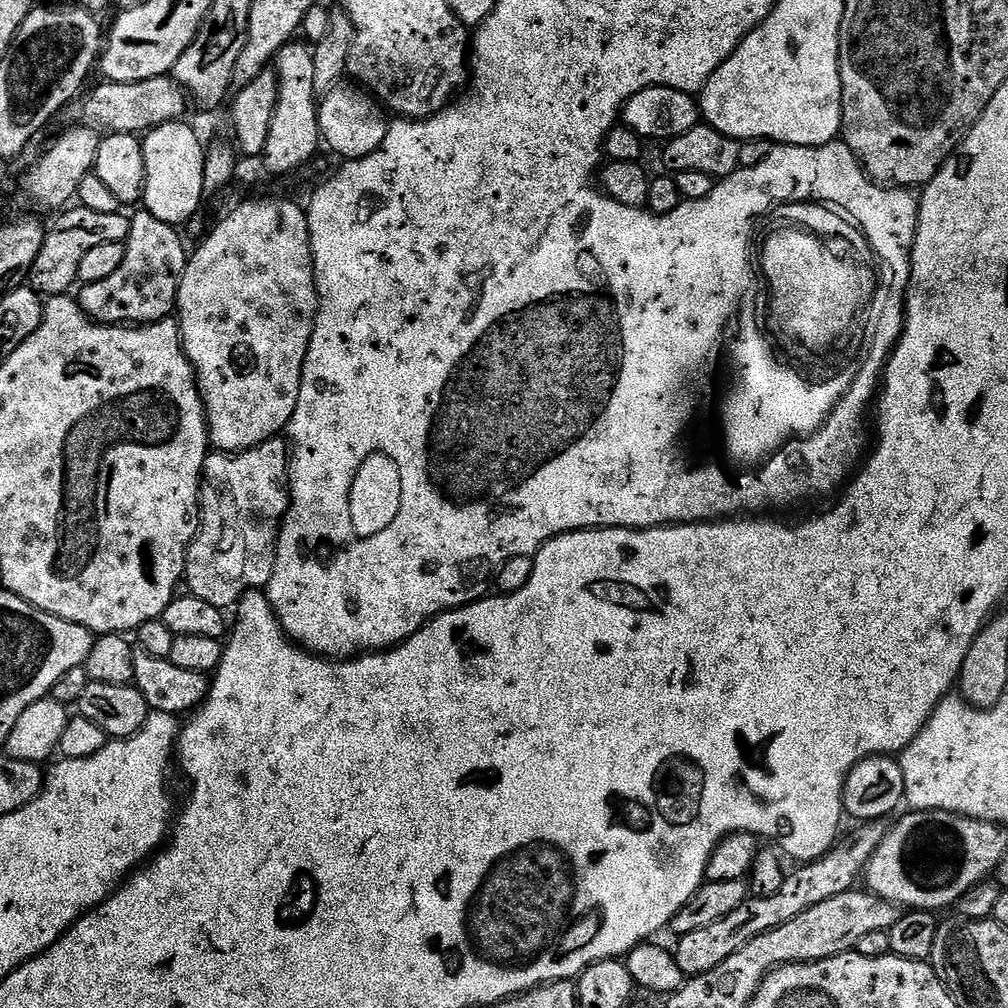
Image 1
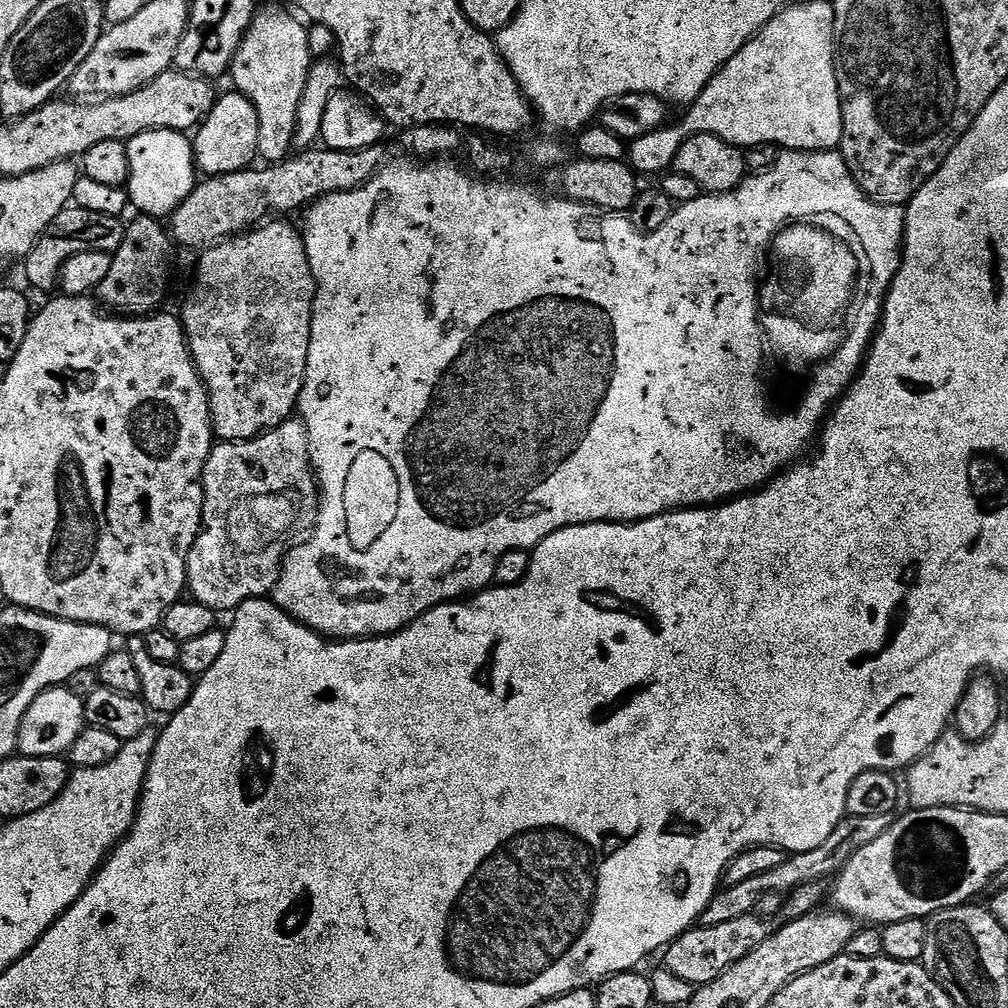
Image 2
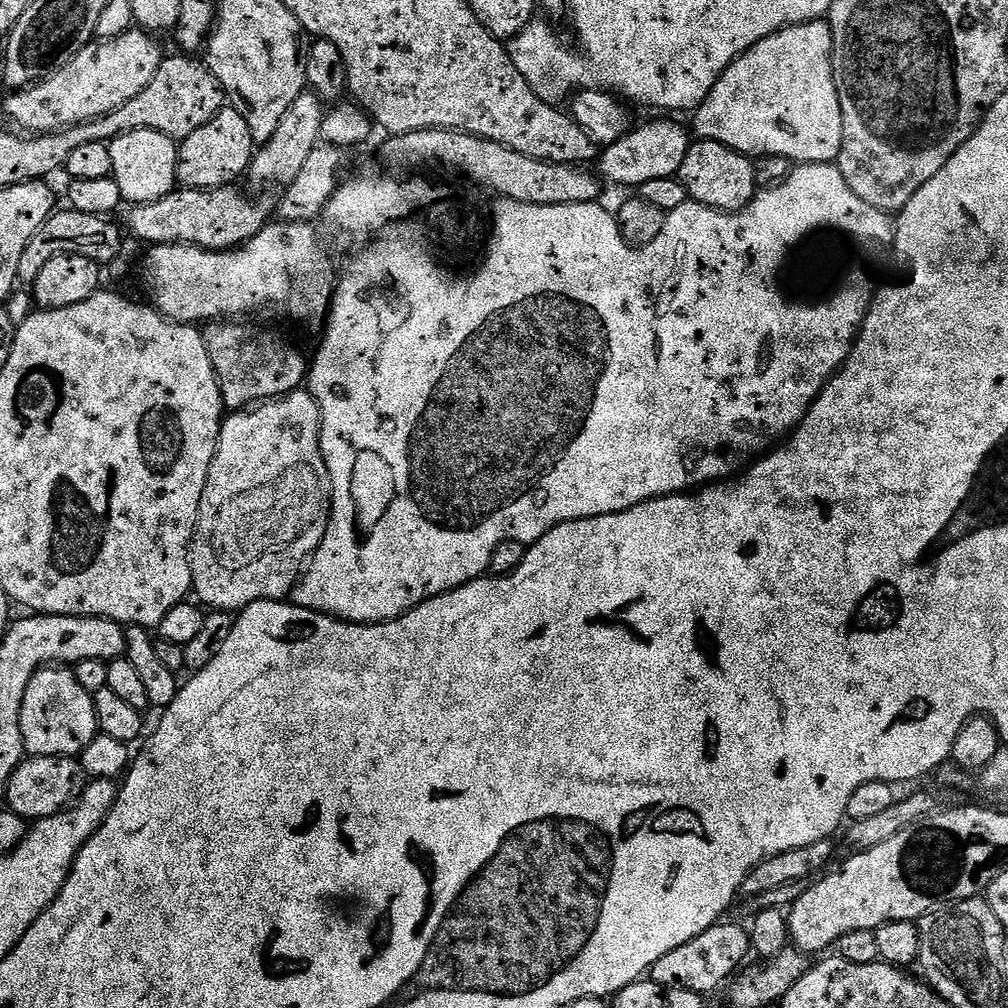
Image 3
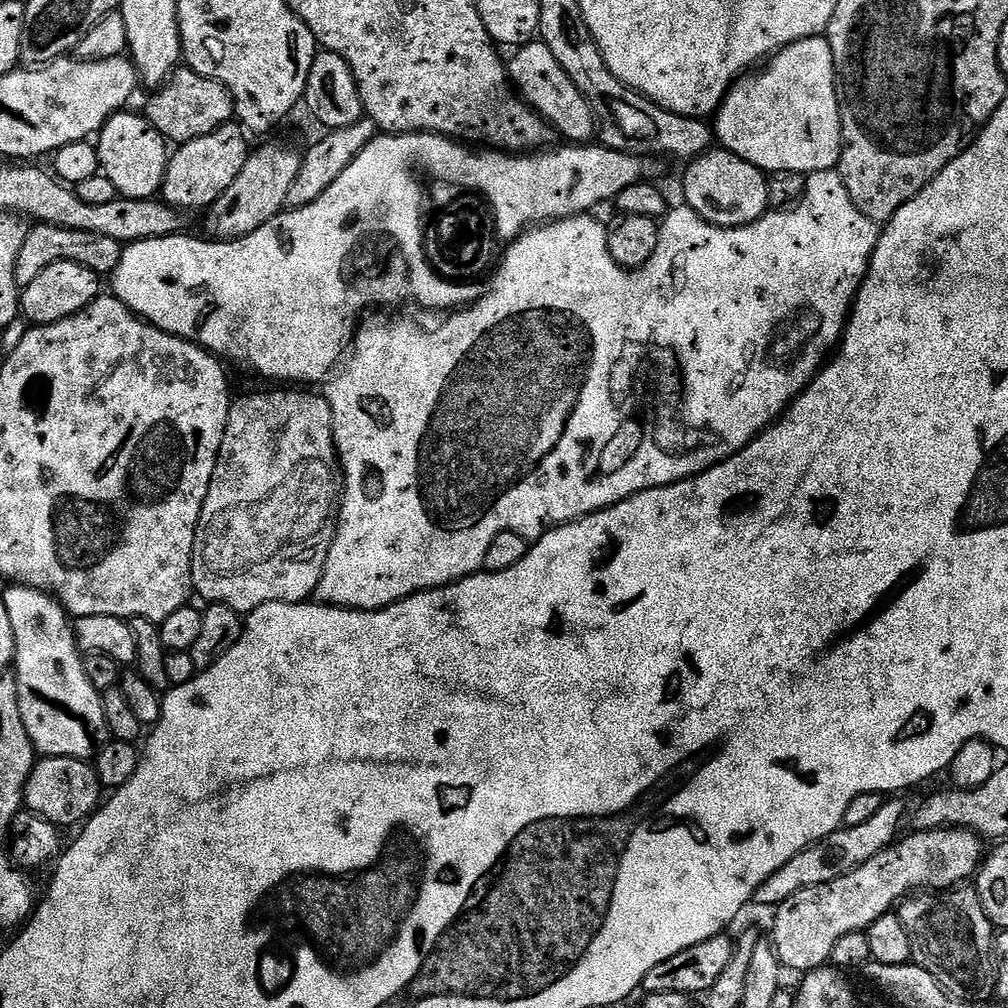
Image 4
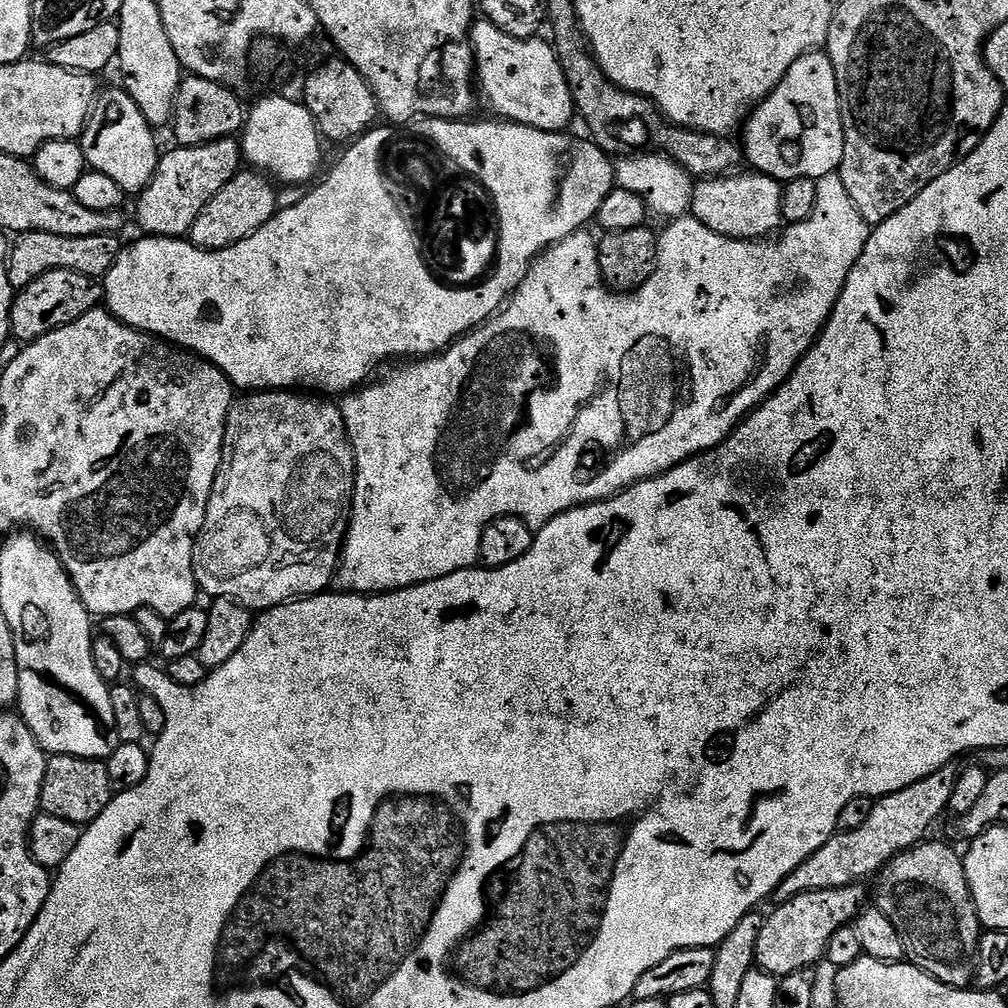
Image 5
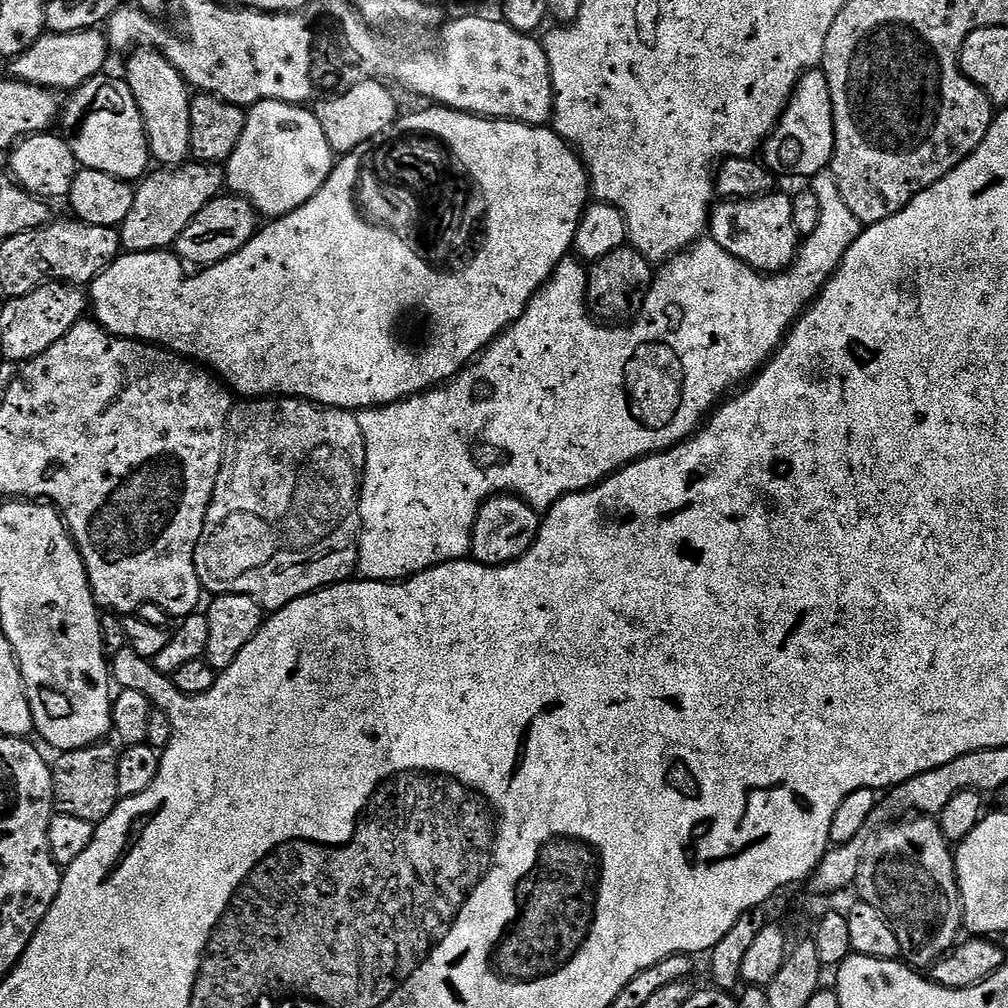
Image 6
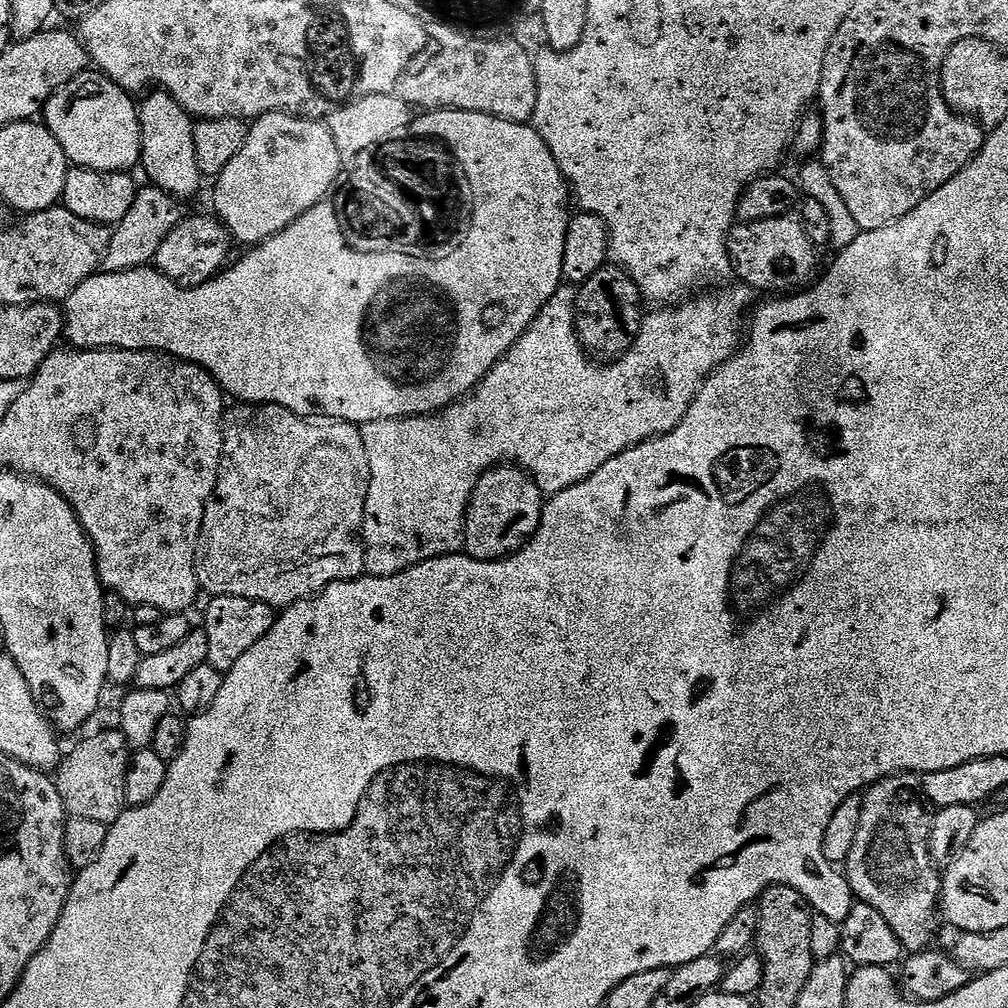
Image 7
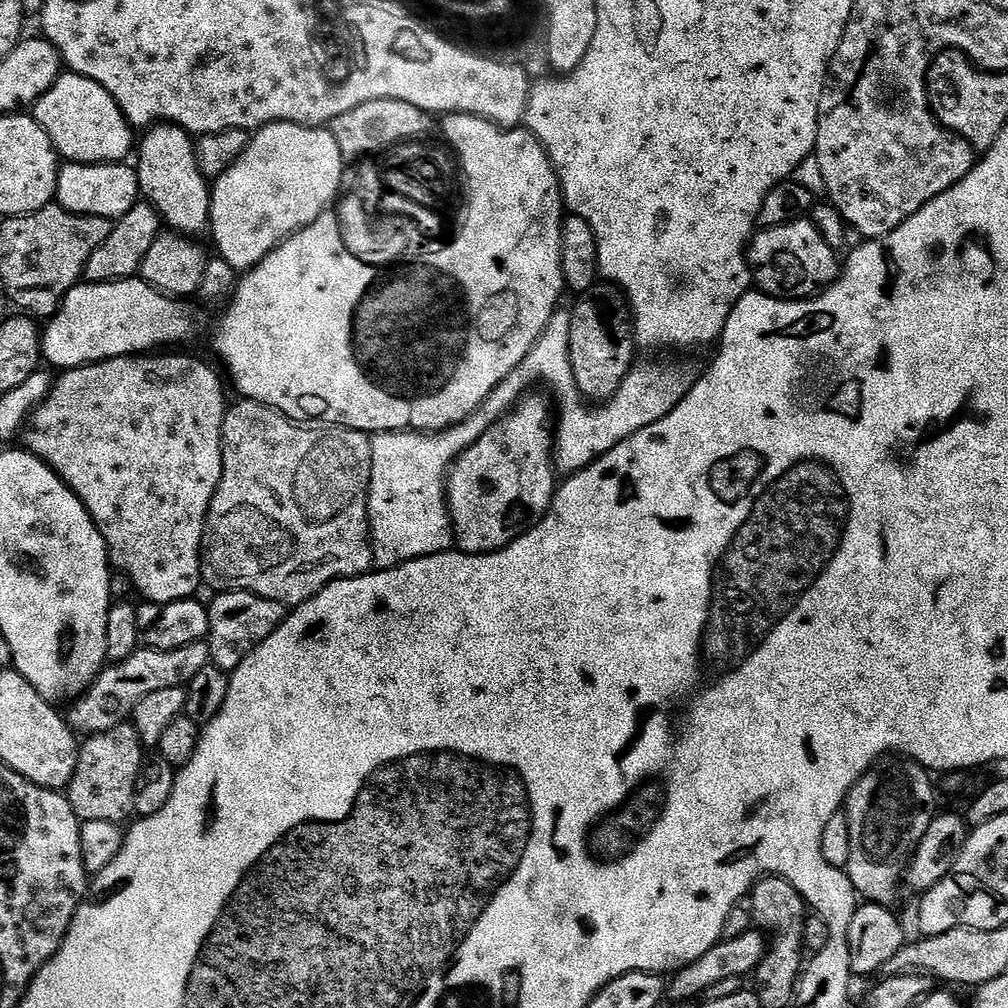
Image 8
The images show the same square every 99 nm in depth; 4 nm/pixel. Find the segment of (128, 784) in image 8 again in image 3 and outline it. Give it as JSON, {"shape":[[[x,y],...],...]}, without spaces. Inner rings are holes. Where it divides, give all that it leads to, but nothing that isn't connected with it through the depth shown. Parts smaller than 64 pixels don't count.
{"shape":[[[28,756],[21,760],[8,779],[6,795],[7,807],[22,819],[35,822],[50,818],[64,811],[73,802],[80,799],[80,793],[86,787],[84,768],[74,756]]]}

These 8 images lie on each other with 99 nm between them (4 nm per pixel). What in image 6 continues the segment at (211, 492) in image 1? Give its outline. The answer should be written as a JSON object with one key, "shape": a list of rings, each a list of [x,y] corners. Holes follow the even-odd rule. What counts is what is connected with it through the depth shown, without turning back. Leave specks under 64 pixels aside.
{"shape":[[[295,396],[244,398],[233,403],[232,412],[228,415],[228,437],[224,443],[224,457],[218,482],[214,486],[212,501],[206,510],[202,538],[198,538],[194,554],[194,566],[198,570],[201,589],[216,596],[249,596],[254,598],[254,602],[258,602],[261,608],[273,614],[282,606],[306,594],[353,579],[360,557],[360,485],[364,479],[365,462],[364,435],[362,426],[358,426],[358,415],[355,411],[346,408],[326,408],[310,400],[298,400]]]}

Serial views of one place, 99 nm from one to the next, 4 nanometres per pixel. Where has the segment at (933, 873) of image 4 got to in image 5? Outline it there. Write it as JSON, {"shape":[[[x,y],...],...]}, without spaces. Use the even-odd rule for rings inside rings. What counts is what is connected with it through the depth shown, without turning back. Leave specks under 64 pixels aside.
{"shape":[[[860,884],[842,886],[834,890],[818,890],[798,894],[790,902],[777,904],[767,913],[762,934],[758,934],[755,967],[771,976],[783,978],[811,969],[828,954],[830,938],[838,930],[849,927],[865,907],[863,887]]]}

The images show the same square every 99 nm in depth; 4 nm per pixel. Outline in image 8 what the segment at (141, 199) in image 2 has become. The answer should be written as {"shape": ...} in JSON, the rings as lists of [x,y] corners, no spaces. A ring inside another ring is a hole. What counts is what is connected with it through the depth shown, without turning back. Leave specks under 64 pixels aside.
{"shape":[[[71,70],[60,75],[54,82],[54,86],[50,86],[46,94],[42,94],[42,98],[34,106],[34,118],[44,127],[46,134],[52,139],[52,145],[65,161],[74,164],[119,164],[127,161],[129,159],[127,156],[131,152],[133,155],[134,129],[128,123],[116,99],[98,82]]]}

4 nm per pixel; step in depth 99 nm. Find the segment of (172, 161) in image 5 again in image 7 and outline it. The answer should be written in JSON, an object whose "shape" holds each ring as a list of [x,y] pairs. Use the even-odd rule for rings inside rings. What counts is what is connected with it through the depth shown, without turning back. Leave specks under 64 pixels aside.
{"shape":[[[155,186],[141,187],[134,198],[134,206],[130,206],[126,218],[122,218],[112,228],[110,246],[104,255],[102,265],[106,272],[125,272],[131,268],[142,268],[151,265],[158,254],[158,246],[166,242],[166,234],[174,230],[182,219],[181,201],[169,192]]]}

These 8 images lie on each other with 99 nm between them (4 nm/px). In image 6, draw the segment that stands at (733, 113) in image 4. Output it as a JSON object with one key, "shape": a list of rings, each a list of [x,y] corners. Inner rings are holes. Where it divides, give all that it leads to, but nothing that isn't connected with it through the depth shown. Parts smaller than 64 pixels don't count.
{"shape":[[[809,70],[801,76],[796,84],[796,89],[792,91],[792,96],[789,98],[787,106],[784,107],[783,114],[780,115],[776,129],[764,141],[762,149],[763,163],[767,164],[773,172],[781,177],[812,176],[812,178],[816,178],[831,165],[835,145],[834,110],[832,109],[832,99],[830,98],[830,86],[826,82],[823,71]]]}

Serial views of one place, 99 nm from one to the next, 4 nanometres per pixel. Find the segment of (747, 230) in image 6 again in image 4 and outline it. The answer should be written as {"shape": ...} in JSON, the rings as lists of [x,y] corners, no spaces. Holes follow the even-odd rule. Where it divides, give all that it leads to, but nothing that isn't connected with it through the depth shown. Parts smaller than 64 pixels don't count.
{"shape":[[[713,146],[695,160],[687,161],[683,203],[693,208],[708,224],[737,228],[753,224],[769,211],[768,176],[738,154]]]}

